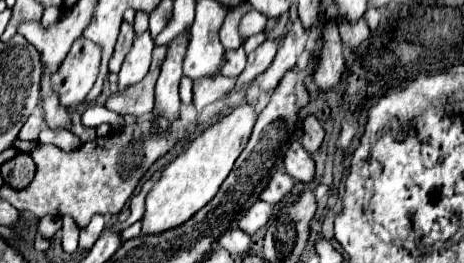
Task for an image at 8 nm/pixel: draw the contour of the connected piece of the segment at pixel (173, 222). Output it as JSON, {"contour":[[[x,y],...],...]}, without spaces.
{"contour":[[[245,103],[235,107],[227,117],[215,121],[209,129],[205,129],[173,163],[169,163],[161,177],[155,181],[153,189],[145,197],[145,213],[141,217],[141,235],[157,235],[161,231],[169,231],[189,221],[213,195],[217,195],[219,185],[229,175],[235,159],[245,149],[251,129],[255,125],[257,113],[253,105]]]}

